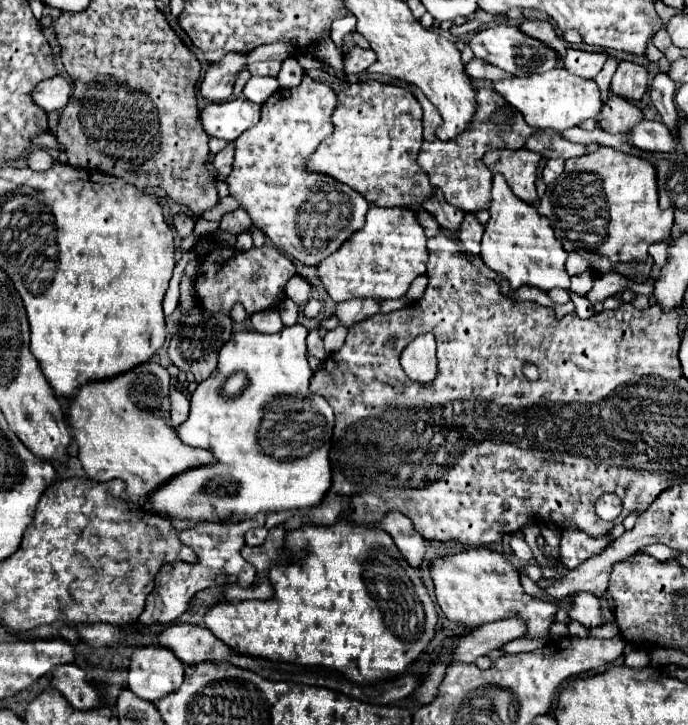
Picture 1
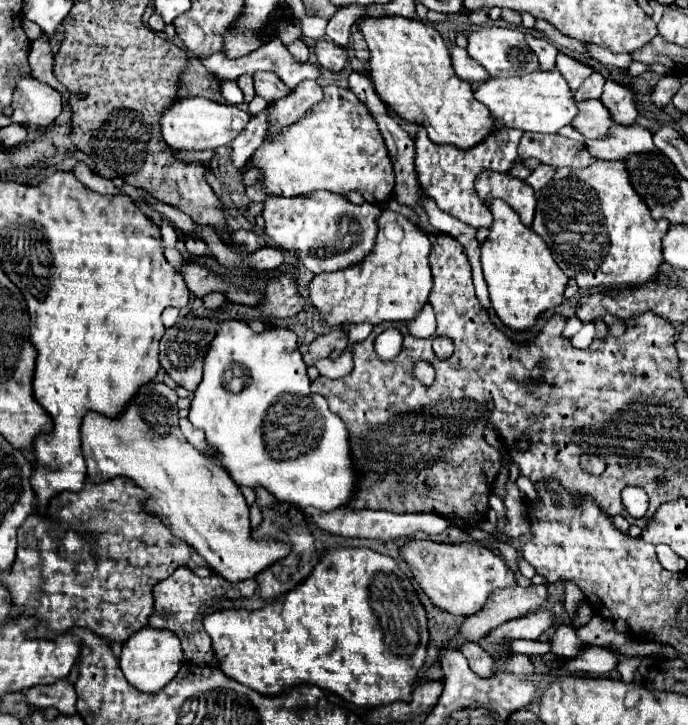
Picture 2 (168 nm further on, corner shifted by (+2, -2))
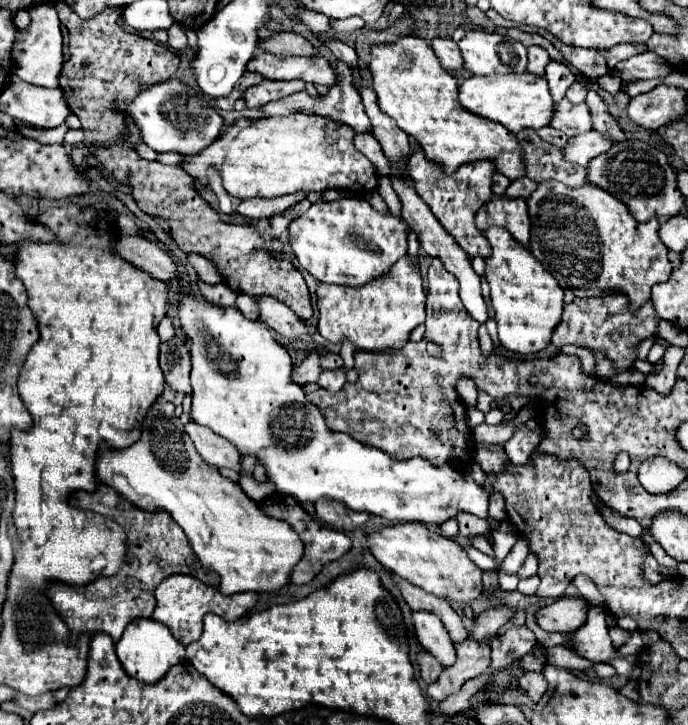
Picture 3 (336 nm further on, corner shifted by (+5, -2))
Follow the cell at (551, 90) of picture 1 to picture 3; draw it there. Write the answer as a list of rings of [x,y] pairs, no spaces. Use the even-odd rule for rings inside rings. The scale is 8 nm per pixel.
[[[471,75],[459,87],[459,103],[465,111],[505,125],[511,133],[521,129],[541,129],[551,121],[553,99],[543,77],[523,75]]]

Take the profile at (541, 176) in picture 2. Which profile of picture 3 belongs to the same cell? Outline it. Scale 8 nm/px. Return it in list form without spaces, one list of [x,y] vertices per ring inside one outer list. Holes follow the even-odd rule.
[[[523,177],[523,179],[517,179],[517,181],[509,183],[509,187],[505,191],[505,197],[511,197],[511,199],[513,197],[523,197],[523,199],[527,199],[529,193],[533,193],[535,187],[537,187],[535,181],[531,181],[529,177]]]

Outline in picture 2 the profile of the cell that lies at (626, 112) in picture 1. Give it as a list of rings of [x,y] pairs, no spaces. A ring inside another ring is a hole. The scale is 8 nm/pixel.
[[[592,99],[580,103],[580,113],[576,115],[576,121],[572,121],[572,125],[586,139],[600,139],[608,135],[610,127],[614,125],[614,119],[600,99]]]

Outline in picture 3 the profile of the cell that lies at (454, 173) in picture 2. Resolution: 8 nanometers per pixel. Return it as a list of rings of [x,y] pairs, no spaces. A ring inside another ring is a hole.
[[[419,149],[413,153],[407,161],[407,175],[415,183],[417,195],[429,205],[437,221],[443,225],[443,229],[455,239],[455,243],[471,257],[483,257],[487,259],[491,255],[489,241],[485,241],[483,233],[475,227],[475,213],[491,201],[491,175],[495,173],[495,167],[491,161],[475,161],[469,165],[461,165],[451,177],[443,173],[443,169],[437,163],[431,163],[425,159],[423,151]]]

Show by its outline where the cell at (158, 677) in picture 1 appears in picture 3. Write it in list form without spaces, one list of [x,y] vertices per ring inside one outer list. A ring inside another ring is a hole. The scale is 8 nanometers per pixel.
[[[137,619],[129,623],[123,637],[117,641],[117,657],[123,669],[143,683],[159,681],[173,665],[185,659],[185,647],[169,633],[169,629],[155,619]]]

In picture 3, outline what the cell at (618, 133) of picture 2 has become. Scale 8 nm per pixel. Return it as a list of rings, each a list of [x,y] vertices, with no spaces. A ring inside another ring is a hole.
[[[589,131],[583,135],[571,137],[569,143],[563,147],[563,157],[569,163],[587,167],[589,161],[597,157],[597,153],[603,153],[609,145],[611,141],[605,141],[605,137],[601,137],[597,131]]]

